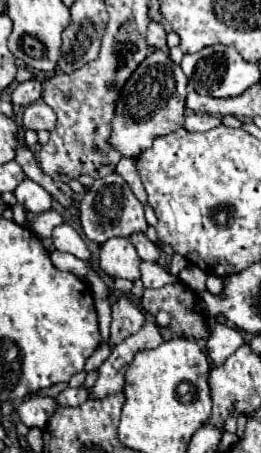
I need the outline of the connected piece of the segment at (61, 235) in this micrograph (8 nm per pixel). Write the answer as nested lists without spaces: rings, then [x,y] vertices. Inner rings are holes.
[[[58,225],[52,233],[52,241],[58,251],[72,253],[74,257],[78,257],[82,261],[90,261],[90,251],[88,251],[86,243],[80,239],[80,235],[70,225]]]

